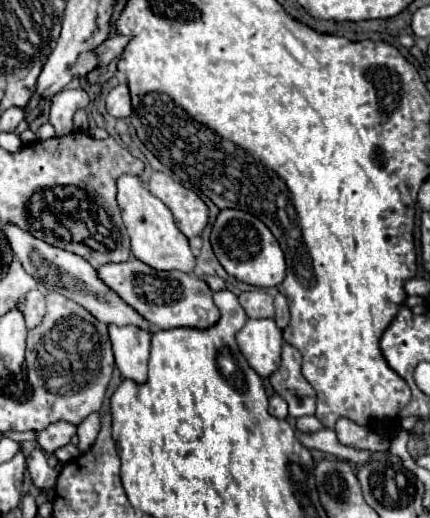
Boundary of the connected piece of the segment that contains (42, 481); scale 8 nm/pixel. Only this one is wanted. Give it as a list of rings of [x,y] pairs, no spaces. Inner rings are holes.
[[[38,448],[32,450],[32,454],[28,456],[28,472],[30,472],[30,476],[32,476],[34,486],[40,488],[40,490],[50,490],[50,488],[54,488],[56,478],[58,478],[58,472],[48,466],[44,452],[38,450]]]

